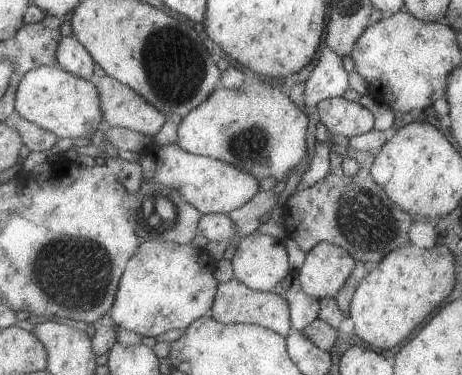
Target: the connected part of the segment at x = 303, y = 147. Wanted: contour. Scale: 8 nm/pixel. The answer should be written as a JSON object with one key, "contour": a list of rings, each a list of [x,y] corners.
{"contour":[[[246,82],[242,89],[216,89],[200,106],[179,124],[179,142],[188,152],[226,161],[253,174],[258,180],[272,177],[286,181],[298,168],[308,152],[308,116],[288,94],[280,90],[278,82]]]}

